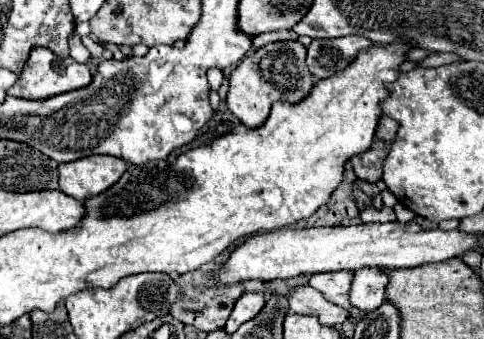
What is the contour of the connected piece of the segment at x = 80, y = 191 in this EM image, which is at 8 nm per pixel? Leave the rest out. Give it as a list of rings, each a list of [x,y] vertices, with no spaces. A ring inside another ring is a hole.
[[[86,156],[74,162],[60,164],[58,184],[60,190],[72,198],[86,200],[102,194],[120,180],[126,172],[126,162],[114,156]]]

